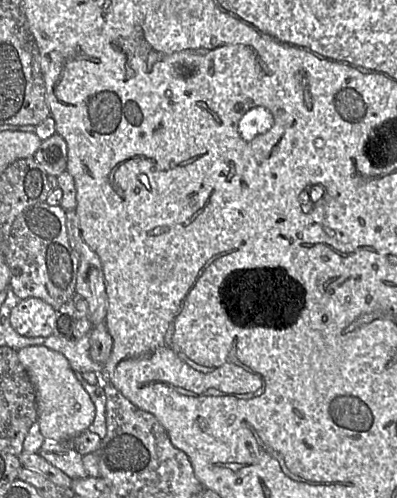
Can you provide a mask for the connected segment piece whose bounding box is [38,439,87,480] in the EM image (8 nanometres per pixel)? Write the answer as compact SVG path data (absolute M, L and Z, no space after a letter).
M45 439L38 453L72 480L87 476L82 463L83 456L74 448L54 440Z

